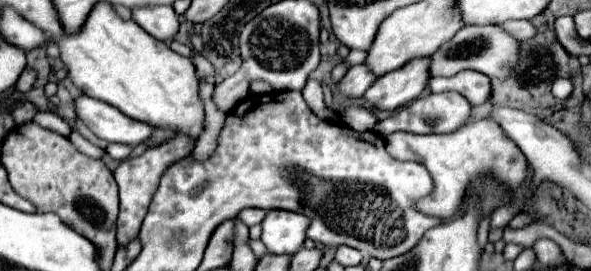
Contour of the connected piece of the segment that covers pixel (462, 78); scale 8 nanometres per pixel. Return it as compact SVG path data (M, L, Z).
M460 71L454 77L440 77L430 81L432 93L444 93L444 91L456 91L464 95L472 105L482 105L490 99L492 87L490 87L490 77L478 71Z

